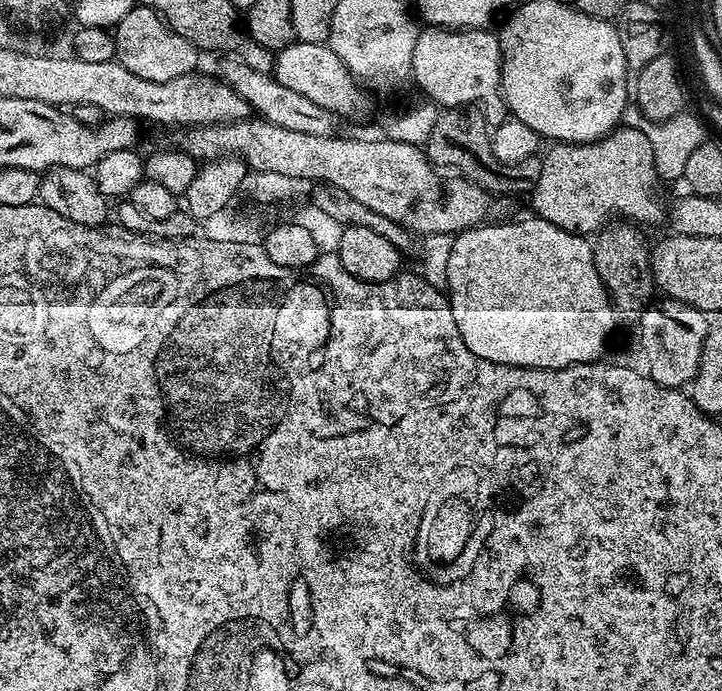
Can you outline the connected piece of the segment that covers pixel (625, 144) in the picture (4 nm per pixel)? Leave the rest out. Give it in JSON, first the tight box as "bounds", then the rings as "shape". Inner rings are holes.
{"bounds":[530,126,666,234],"shape":[[[617,126],[613,132],[609,132],[608,135],[603,136],[601,140],[594,140],[589,144],[561,144],[559,142],[553,143],[552,148],[548,153],[543,153],[542,159],[544,165],[542,166],[542,174],[538,178],[536,187],[532,189],[530,193],[530,199],[532,199],[532,208],[539,219],[550,222],[554,226],[558,226],[562,230],[567,232],[579,232],[581,234],[599,233],[600,229],[605,227],[613,218],[623,218],[625,221],[631,222],[637,226],[645,226],[644,224],[656,224],[660,219],[665,219],[666,216],[666,204],[660,201],[660,192],[656,189],[658,185],[658,173],[656,171],[656,163],[654,162],[654,150],[650,146],[650,138],[646,138],[646,134],[638,126]]]}

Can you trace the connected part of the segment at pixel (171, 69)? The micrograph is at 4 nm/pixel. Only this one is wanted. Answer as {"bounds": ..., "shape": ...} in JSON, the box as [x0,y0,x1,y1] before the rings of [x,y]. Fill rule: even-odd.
{"bounds":[114,6,198,82],"shape":[[[137,6],[118,22],[114,29],[116,38],[116,60],[130,74],[138,74],[138,78],[146,78],[150,82],[170,82],[170,78],[182,78],[193,75],[197,71],[196,56],[198,49],[182,34],[172,29],[161,16],[153,10]]]}

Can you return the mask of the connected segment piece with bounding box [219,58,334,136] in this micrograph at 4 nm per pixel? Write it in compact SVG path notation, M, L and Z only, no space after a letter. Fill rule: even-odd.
M224 58L221 61L219 75L224 83L228 84L239 96L246 98L246 102L259 119L268 120L274 126L282 126L286 130L298 130L302 134L333 135L332 113L310 102L310 98L302 98L302 94L289 90L287 86L282 86L282 82L278 82L275 75L262 70L253 70L252 67L246 66L246 62L235 58Z

